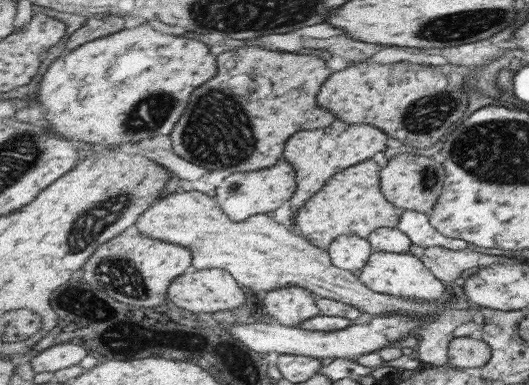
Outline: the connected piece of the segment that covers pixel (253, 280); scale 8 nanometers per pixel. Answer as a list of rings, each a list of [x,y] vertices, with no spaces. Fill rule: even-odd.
[[[200,188],[185,192],[179,190],[160,198],[139,217],[134,228],[146,237],[187,247],[193,255],[192,269],[226,269],[241,286],[254,292],[286,287],[306,288],[316,296],[336,298],[373,316],[410,315],[430,322],[436,321],[449,309],[446,298],[420,301],[372,291],[352,271],[336,267],[328,249],[316,247],[300,233],[276,223],[272,214],[261,213],[246,221],[234,221],[222,211],[216,196],[206,195]]]

